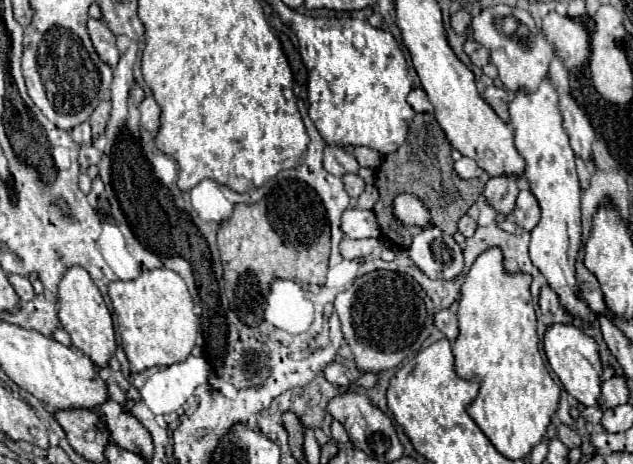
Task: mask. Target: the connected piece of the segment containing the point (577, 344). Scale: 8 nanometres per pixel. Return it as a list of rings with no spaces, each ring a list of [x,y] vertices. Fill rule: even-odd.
[[[554,323],[548,325],[544,331],[544,353],[548,357],[548,363],[552,371],[562,381],[564,389],[576,397],[586,407],[598,407],[598,393],[600,393],[600,357],[598,357],[598,345],[594,339],[590,339],[586,333],[582,333],[574,325]]]

